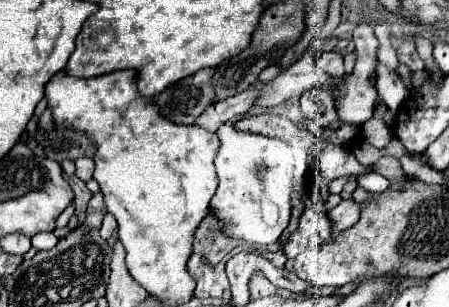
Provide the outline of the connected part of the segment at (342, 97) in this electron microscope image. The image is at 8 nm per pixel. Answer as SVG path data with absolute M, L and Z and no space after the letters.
M361 21L355 31L353 31L353 43L355 43L355 53L357 53L357 63L351 75L347 75L331 93L335 99L335 111L339 119L347 125L361 125L371 119L375 103L377 103L377 89L373 85L373 79L377 77L377 47L379 41L373 33L373 25L367 21Z

